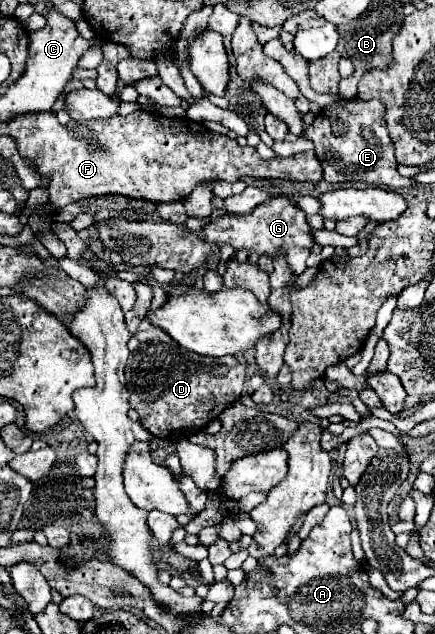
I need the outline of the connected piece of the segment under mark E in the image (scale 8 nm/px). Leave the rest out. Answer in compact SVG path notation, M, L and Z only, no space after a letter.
M338 100L326 106L306 130L306 136L314 142L316 156L322 164L324 180L332 184L342 182L366 182L374 186L384 186L388 190L398 190L412 186L412 178L398 174L392 140L384 124L384 104L380 100Z

